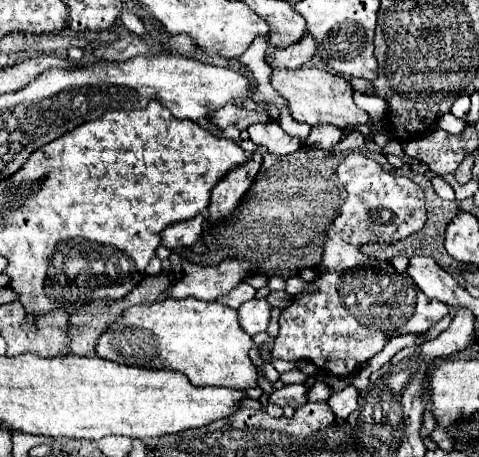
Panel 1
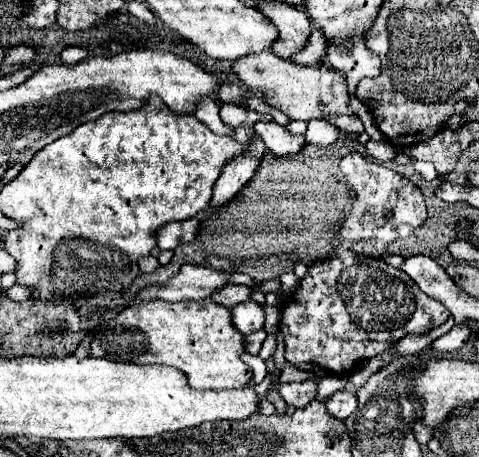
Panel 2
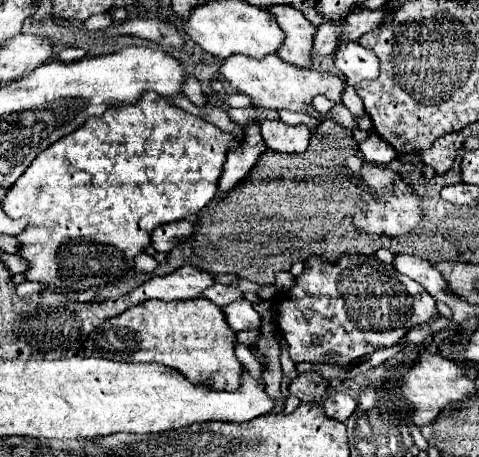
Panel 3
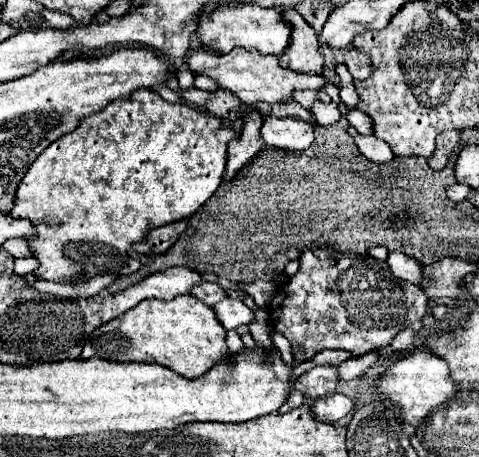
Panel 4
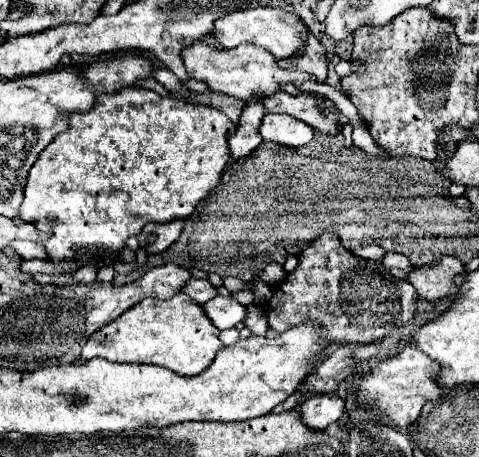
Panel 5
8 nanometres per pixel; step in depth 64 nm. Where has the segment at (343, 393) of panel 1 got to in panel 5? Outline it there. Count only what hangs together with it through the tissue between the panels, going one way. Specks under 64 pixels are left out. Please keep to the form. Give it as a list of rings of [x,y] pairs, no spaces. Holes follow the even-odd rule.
[[[312,394],[308,400],[304,400],[300,406],[292,408],[294,412],[302,414],[302,424],[312,430],[326,430],[328,424],[338,422],[338,418],[344,412],[344,400],[338,396],[328,394]]]

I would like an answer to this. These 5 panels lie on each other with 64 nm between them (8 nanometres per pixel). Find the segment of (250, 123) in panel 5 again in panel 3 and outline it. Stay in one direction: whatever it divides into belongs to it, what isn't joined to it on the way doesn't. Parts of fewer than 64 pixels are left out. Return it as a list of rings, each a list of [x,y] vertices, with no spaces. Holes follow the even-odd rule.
[[[248,124],[248,128],[244,128],[244,138],[242,138],[240,146],[236,146],[236,148],[232,148],[232,152],[228,152],[218,188],[222,192],[228,192],[230,188],[234,188],[250,172],[250,168],[256,164],[258,156],[264,150],[266,150],[266,144],[260,136],[260,126]]]

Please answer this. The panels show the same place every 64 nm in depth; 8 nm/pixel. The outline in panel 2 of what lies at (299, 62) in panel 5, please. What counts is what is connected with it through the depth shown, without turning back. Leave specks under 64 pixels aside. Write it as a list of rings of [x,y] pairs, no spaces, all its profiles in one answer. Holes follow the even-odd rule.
[[[262,2],[258,4],[258,10],[264,16],[268,16],[272,24],[278,28],[278,40],[272,46],[272,52],[276,56],[288,60],[296,52],[300,52],[300,48],[304,48],[312,32],[312,24],[306,12],[282,2]]]

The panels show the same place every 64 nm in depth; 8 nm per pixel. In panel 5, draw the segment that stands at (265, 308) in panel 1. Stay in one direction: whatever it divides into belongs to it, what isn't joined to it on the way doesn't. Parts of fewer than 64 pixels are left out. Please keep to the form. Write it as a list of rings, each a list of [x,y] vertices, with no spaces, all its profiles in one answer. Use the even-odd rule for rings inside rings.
[[[214,296],[212,300],[200,304],[204,308],[204,314],[212,320],[212,324],[218,330],[226,330],[226,328],[234,328],[236,324],[240,324],[246,316],[246,308],[236,302],[230,296]]]

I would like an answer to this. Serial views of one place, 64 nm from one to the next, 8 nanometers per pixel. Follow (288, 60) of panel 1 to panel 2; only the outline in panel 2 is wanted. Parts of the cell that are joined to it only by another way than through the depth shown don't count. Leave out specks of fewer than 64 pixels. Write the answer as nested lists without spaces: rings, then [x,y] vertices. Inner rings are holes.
[[[314,28],[310,38],[308,38],[308,44],[302,52],[298,52],[296,56],[292,56],[292,62],[294,64],[314,64],[318,62],[322,56],[326,54],[326,40],[324,40],[324,34],[320,32],[320,28]]]

